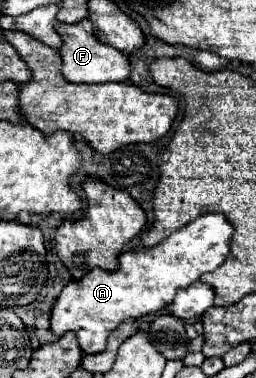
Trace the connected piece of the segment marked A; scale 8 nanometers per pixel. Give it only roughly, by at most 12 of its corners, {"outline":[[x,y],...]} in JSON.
{"outline":[[206,213],[92,269],[52,305],[50,331],[86,355],[224,263],[232,225]]}

